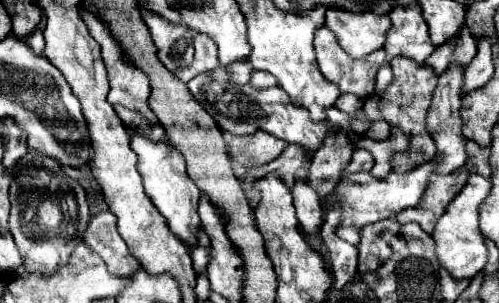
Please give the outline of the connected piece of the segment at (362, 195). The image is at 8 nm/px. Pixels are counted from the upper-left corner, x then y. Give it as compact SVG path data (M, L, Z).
M430 161L404 175L392 171L382 181L374 179L370 173L346 173L342 177L342 181L336 185L334 193L330 193L330 197L324 199L324 201L342 201L342 225L338 225L338 237L342 237L344 241L348 241L352 245L358 245L360 229L366 223L396 217L400 211L404 211L408 207L416 207L426 191L428 177L434 173L434 167L436 167L436 163Z

